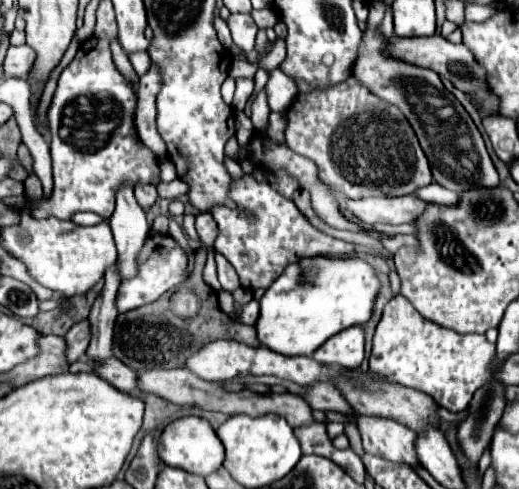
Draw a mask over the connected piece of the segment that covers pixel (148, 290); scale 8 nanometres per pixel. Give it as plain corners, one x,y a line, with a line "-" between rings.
169,235
147,237
147,241
139,253
137,277
131,281
123,281
117,291
117,299
115,299
117,311
125,313
125,311
131,311
131,309
137,309
137,307
157,301
163,293
171,291
173,287
177,287
179,283
185,281
185,269
187,269
187,255
173,237
169,237

